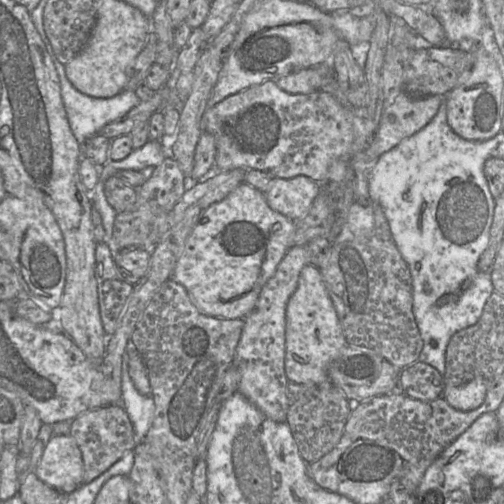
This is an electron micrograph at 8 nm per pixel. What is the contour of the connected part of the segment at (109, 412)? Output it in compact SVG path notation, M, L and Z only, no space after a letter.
M110 404L78 415L71 421L70 435L75 439L83 460L82 484L89 483L108 470L127 451L134 450L133 425L122 404Z

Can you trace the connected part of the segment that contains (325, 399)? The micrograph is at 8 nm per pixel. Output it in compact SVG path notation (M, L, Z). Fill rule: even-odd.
M333 383L287 384L288 423L299 453L307 464L313 463L330 452L339 442L347 420L353 410L350 401Z

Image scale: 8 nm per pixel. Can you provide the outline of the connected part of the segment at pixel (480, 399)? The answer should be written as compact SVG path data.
M478 377L461 386L446 386L441 397L456 410L472 411L483 404L488 382L488 379Z

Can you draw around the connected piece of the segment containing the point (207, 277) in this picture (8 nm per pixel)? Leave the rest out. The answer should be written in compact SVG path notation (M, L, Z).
M243 182L223 200L203 210L171 279L186 288L202 314L245 319L255 308L262 287L291 248L294 230L295 222L271 209L265 193Z

